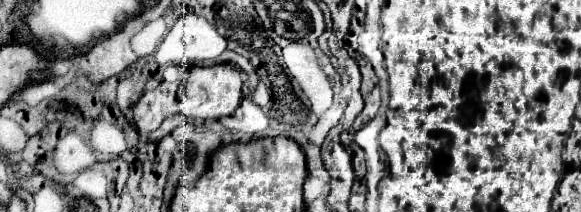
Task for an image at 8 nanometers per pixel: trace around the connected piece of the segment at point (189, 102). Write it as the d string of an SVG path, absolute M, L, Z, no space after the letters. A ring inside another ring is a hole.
M224 63L214 67L192 67L186 79L186 101L182 103L182 115L192 119L220 119L234 115L236 107L242 103L242 77L240 73Z

